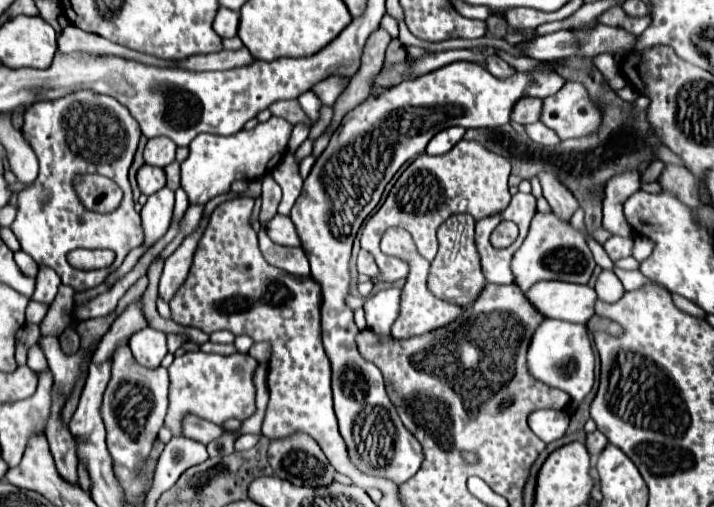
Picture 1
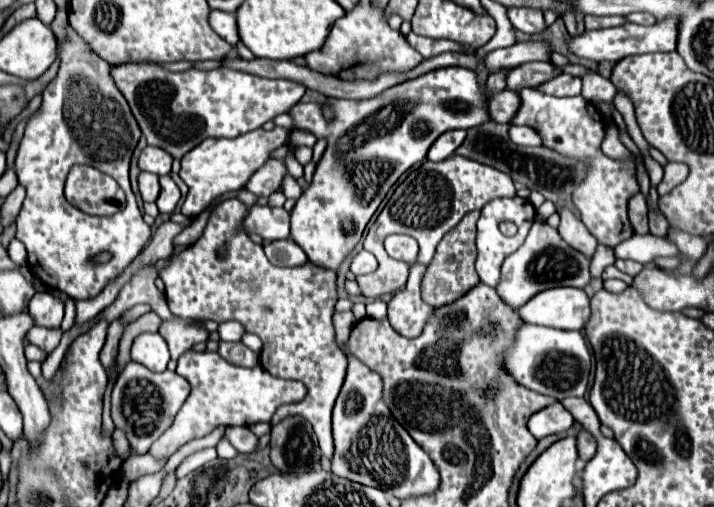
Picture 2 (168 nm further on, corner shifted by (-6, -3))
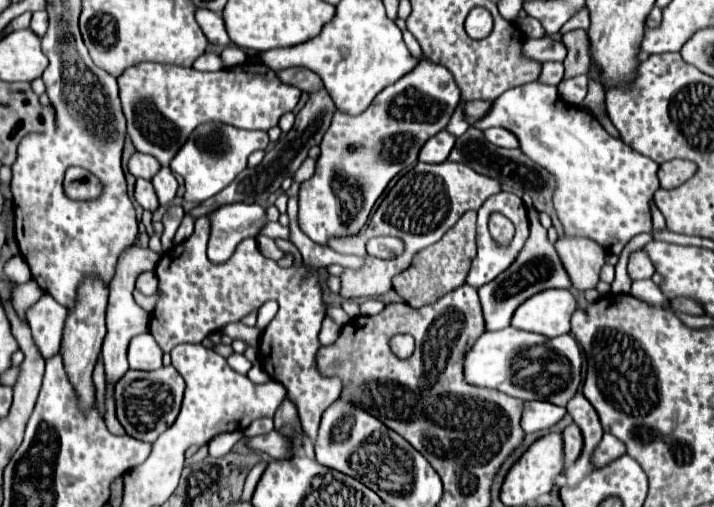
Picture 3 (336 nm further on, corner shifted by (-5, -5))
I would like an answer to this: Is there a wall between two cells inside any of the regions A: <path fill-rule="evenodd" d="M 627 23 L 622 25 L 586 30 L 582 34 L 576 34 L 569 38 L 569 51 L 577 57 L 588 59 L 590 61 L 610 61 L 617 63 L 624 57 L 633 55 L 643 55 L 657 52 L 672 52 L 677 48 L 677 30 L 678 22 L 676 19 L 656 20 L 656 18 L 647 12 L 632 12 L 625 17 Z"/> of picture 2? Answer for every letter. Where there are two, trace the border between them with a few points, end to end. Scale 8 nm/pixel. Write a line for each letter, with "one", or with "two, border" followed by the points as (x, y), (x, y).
A: two, border (657, 21), (652, 24), (627, 22)

